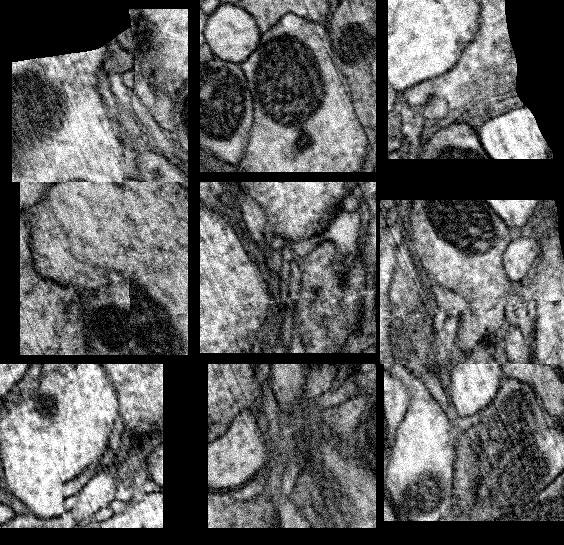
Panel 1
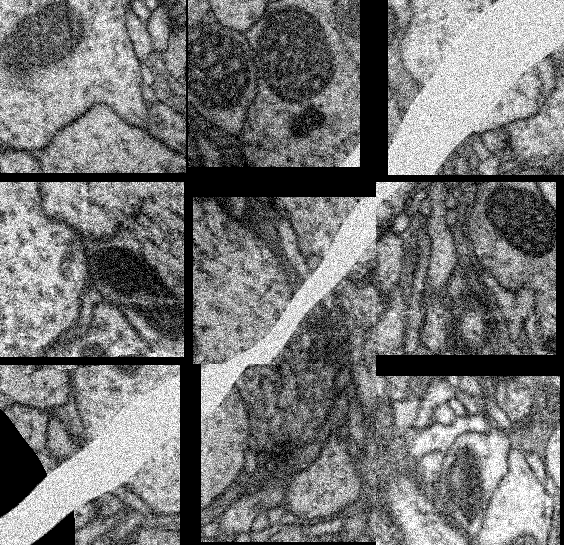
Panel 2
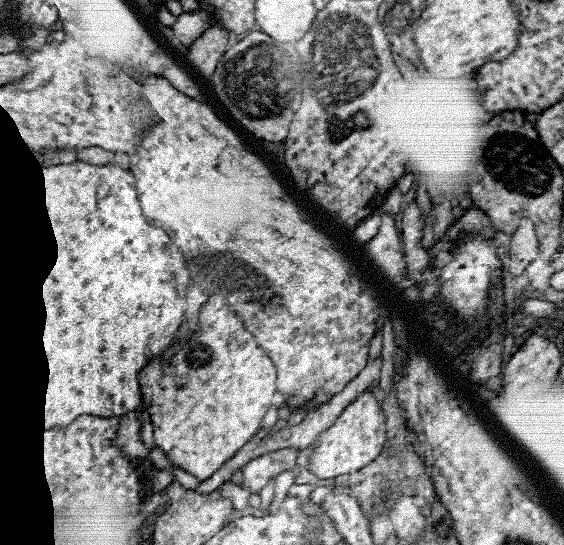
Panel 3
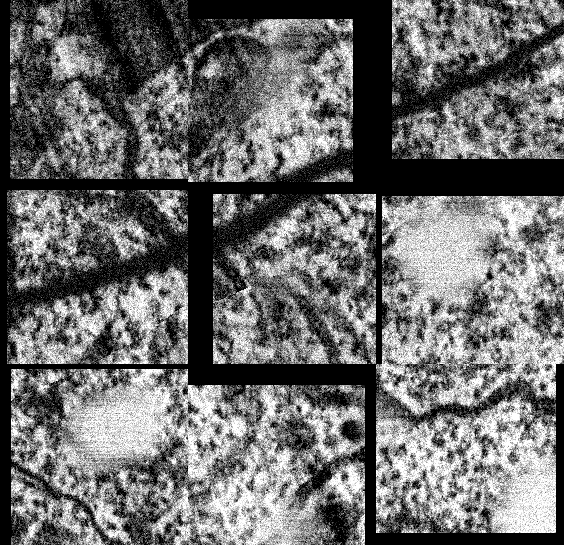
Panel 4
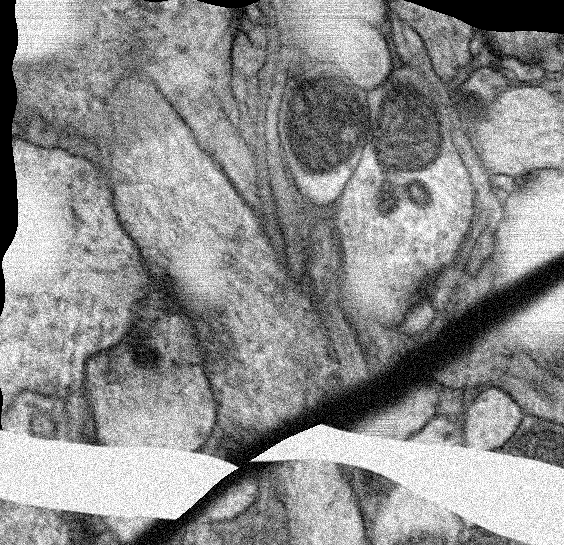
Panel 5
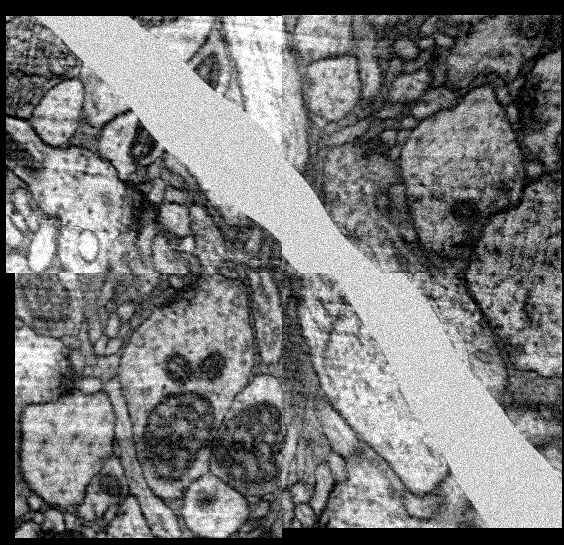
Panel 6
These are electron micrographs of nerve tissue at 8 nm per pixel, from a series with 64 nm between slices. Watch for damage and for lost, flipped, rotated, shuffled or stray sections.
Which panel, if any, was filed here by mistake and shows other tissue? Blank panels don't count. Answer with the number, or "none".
4

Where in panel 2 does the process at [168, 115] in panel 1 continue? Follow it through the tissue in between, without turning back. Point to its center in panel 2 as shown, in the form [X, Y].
[176, 58]

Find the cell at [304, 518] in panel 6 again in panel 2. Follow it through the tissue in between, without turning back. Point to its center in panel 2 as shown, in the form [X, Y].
[159, 26]

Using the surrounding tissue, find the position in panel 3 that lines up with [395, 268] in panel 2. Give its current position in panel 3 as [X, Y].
[394, 238]

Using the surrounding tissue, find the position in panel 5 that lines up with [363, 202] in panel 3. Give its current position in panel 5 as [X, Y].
[414, 286]

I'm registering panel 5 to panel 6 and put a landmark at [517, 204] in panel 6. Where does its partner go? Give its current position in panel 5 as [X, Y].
[87, 359]

